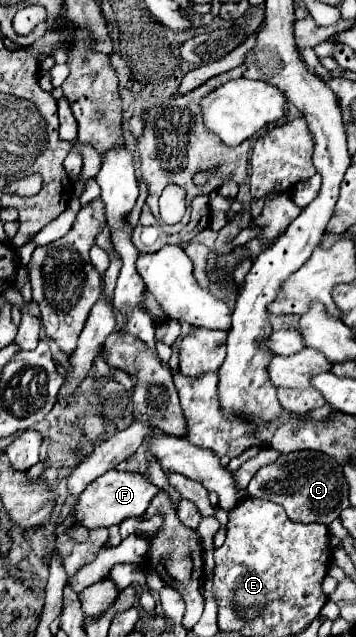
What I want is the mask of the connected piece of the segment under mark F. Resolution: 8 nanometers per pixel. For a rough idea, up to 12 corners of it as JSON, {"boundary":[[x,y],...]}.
{"boundary":[[111,470],[73,508],[73,524],[109,528],[143,516],[159,490]]}

